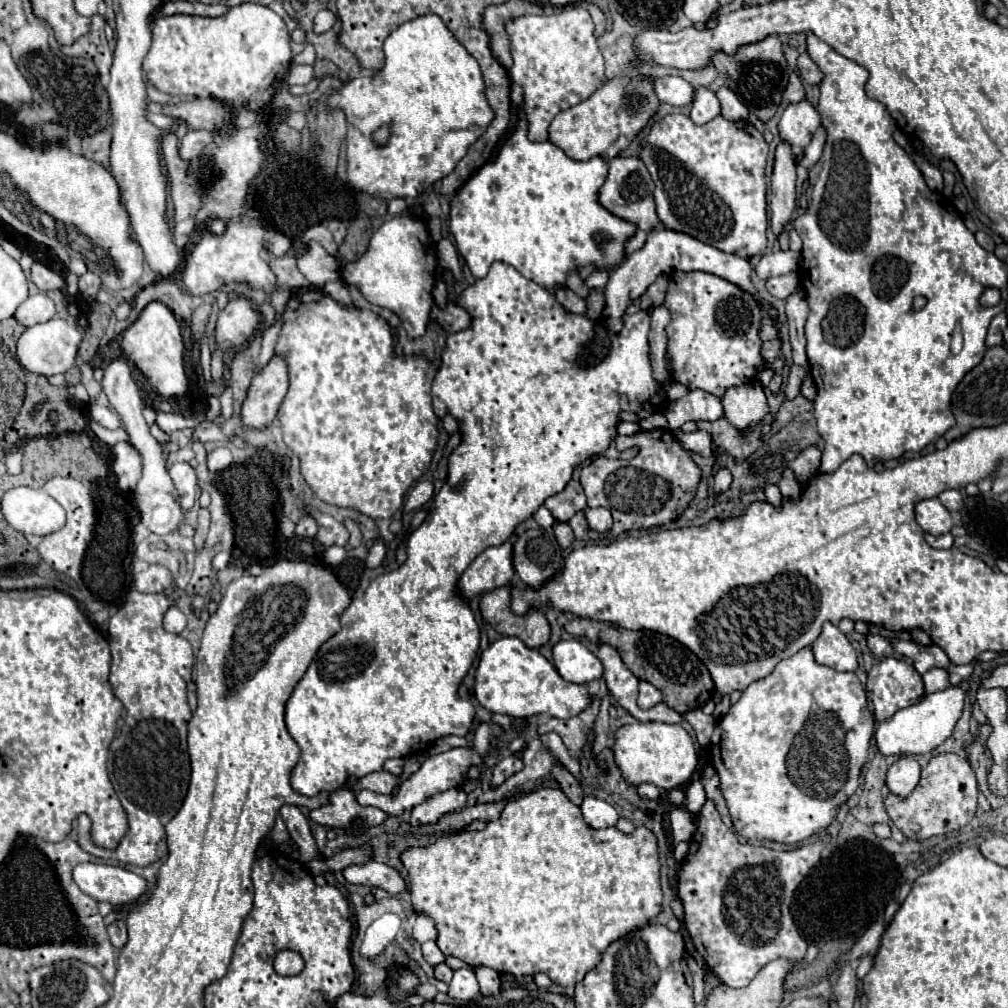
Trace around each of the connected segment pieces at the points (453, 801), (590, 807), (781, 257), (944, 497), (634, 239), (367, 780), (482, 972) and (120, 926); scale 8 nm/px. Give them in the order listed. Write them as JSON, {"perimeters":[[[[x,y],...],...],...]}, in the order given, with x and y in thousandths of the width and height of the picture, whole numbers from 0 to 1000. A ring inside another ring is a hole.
{"perimeters":[[[[448,782],[444,786],[437,786],[433,790],[423,792],[419,798],[409,802],[409,819],[415,817],[433,817],[440,808],[446,808],[454,802],[458,802],[462,796],[462,786],[456,782]]],[[[581,790],[575,802],[577,802],[579,813],[587,821],[605,821],[605,819],[611,819],[611,815],[615,812],[611,802],[607,798],[599,796],[599,794],[591,792],[591,790]]],[[[772,248],[772,250],[762,250],[754,256],[750,264],[750,272],[760,278],[766,274],[776,274],[782,270],[790,270],[794,260],[794,250],[786,248]]],[[[946,484],[933,488],[933,490],[931,490],[931,496],[933,496],[940,506],[950,506],[950,504],[954,502],[954,490],[952,490],[952,486],[946,486]]],[[[633,227],[630,233],[625,235],[620,242],[621,249],[623,249],[621,250],[621,253],[624,253],[629,249],[637,246],[637,244],[639,244],[641,240],[641,236],[642,236],[642,231]]],[[[379,764],[379,766],[371,766],[371,768],[365,768],[365,770],[357,772],[351,778],[349,784],[357,786],[357,784],[365,782],[365,784],[375,786],[375,788],[387,788],[389,782],[391,782],[391,778],[393,778],[393,774],[395,774],[395,770],[389,770],[389,768],[385,768],[385,766]]],[[[476,958],[472,962],[472,970],[476,974],[476,986],[478,988],[492,988],[496,984],[496,966],[492,962]]],[[[117,911],[113,917],[109,917],[107,919],[107,929],[109,929],[109,935],[115,940],[121,940],[125,937],[125,915],[121,911]]]]}

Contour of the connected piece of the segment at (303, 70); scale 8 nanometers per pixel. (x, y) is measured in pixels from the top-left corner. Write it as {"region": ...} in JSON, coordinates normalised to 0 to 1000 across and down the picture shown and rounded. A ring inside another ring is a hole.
{"region":[[[290,62],[284,81],[286,83],[306,83],[310,77],[312,77],[312,67],[310,65],[306,65],[306,63],[292,63]]]}

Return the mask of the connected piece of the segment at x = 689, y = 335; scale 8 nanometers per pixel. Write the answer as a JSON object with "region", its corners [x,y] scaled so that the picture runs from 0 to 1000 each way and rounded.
{"region":[[[667,270],[659,302],[667,313],[661,331],[671,379],[681,381],[685,387],[694,385],[716,395],[720,385],[742,381],[758,367],[752,335],[752,323],[758,310],[742,290],[736,290],[708,272]]]}

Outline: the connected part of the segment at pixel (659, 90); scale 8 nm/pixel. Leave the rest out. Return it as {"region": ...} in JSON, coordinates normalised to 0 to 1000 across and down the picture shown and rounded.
{"region":[[[659,75],[649,79],[651,95],[667,105],[683,105],[688,99],[688,85],[675,75]]]}

